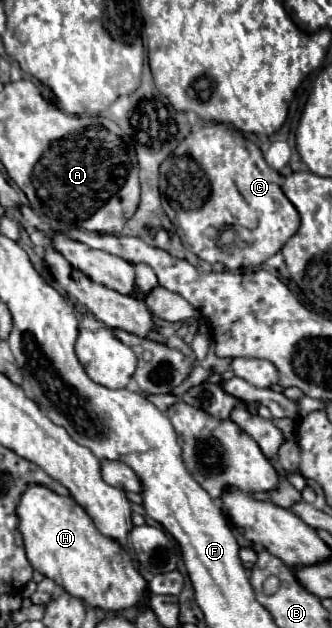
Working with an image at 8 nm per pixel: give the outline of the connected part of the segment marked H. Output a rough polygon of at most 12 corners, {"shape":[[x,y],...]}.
{"shape":[[31,485],[17,515],[35,571],[89,607],[147,581],[71,497]]}

